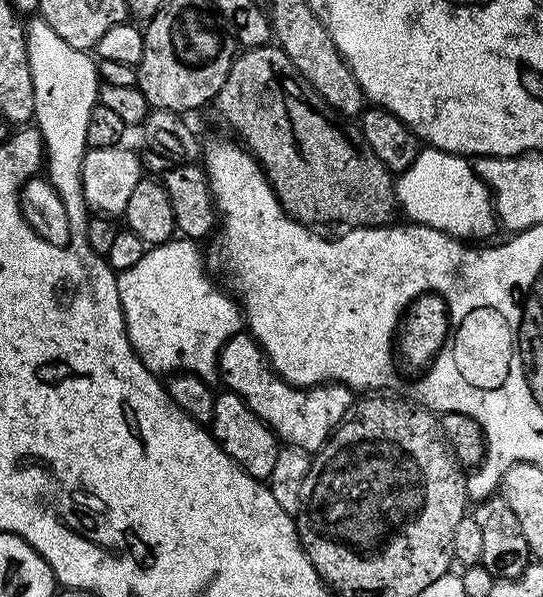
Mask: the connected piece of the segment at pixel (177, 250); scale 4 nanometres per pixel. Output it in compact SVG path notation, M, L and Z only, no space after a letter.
M173 237L167 243L149 246L142 261L116 275L130 345L142 365L158 377L187 373L215 380L226 341L241 334L245 326L239 302L208 276L200 247L197 240Z

